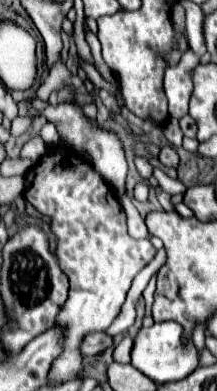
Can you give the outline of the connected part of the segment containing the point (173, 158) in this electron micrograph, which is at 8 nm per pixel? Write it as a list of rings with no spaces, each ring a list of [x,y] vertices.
[[[163,147],[159,153],[159,159],[165,167],[177,167],[179,165],[179,155],[175,153],[173,147]]]

